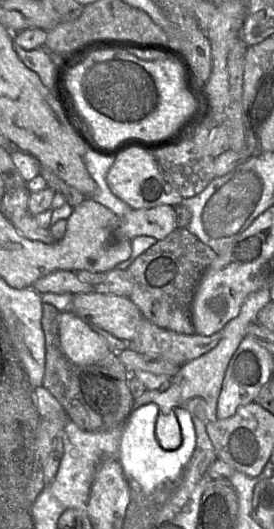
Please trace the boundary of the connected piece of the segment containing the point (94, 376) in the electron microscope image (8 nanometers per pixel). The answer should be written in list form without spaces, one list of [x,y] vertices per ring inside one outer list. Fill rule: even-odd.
[[[42,301],[41,325],[45,336],[45,371],[42,387],[60,403],[69,421],[87,432],[99,432],[124,427],[132,413],[134,397],[128,378],[130,373],[118,357],[109,352],[104,358],[89,365],[71,362],[60,348],[58,316],[60,311]]]

